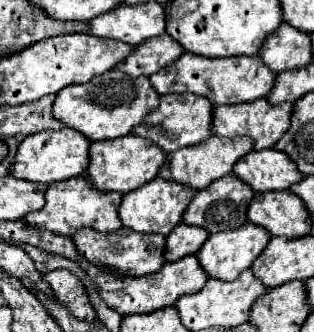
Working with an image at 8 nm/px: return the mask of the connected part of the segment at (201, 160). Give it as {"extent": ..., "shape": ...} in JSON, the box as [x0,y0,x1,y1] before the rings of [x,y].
{"extent":[159,135,251,191],"shape":[[[211,135],[207,141],[191,145],[191,147],[183,147],[175,153],[167,155],[167,161],[163,163],[163,167],[159,169],[159,177],[167,179],[167,181],[175,181],[181,185],[187,185],[195,191],[209,187],[215,179],[225,177],[231,173],[233,165],[237,159],[241,159],[243,155],[247,155],[251,151],[251,139],[249,137],[235,137],[235,139],[221,139]]]}

